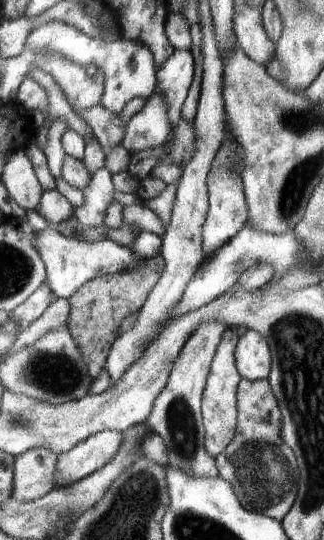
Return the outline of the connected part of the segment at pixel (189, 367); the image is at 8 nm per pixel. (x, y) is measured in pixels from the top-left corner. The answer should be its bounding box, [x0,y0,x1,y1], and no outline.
[144,320,227,478]

